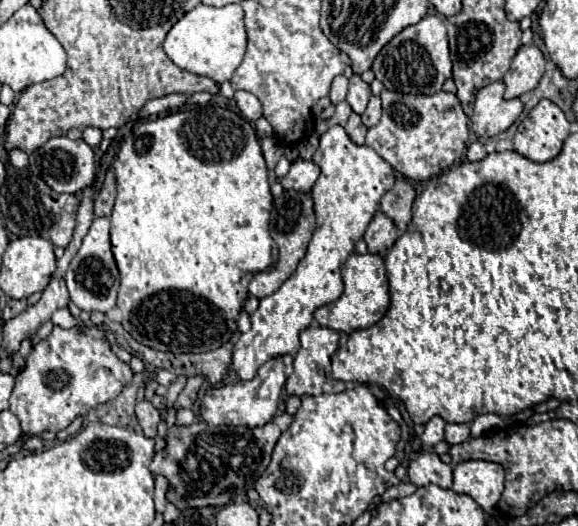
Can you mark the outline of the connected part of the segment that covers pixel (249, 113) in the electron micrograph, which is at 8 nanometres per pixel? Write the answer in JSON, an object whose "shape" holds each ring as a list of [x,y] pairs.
{"shape":[[[239,90],[239,92],[235,92],[235,100],[237,100],[239,110],[241,110],[249,120],[259,120],[259,118],[263,116],[261,102],[259,102],[251,92]]]}

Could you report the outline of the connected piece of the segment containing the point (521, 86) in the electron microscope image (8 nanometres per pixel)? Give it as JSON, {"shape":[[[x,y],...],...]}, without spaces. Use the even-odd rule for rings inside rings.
{"shape":[[[521,46],[505,74],[505,98],[517,98],[533,90],[545,72],[545,56],[537,46]]]}

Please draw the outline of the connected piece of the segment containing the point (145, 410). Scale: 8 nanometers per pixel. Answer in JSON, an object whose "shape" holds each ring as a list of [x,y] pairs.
{"shape":[[[143,400],[143,402],[137,404],[135,414],[137,414],[137,420],[139,420],[141,428],[143,428],[143,434],[145,434],[147,438],[155,438],[155,436],[157,436],[157,424],[161,422],[159,410],[157,410],[151,402]]]}

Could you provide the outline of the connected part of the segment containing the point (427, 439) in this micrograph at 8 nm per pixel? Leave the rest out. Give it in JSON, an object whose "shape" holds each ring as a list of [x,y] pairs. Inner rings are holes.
{"shape":[[[433,416],[433,418],[425,424],[425,432],[423,432],[423,436],[421,436],[423,446],[431,448],[431,446],[435,446],[437,442],[441,442],[441,440],[443,440],[443,428],[445,428],[445,424],[447,424],[447,422],[445,422],[441,416]]]}

